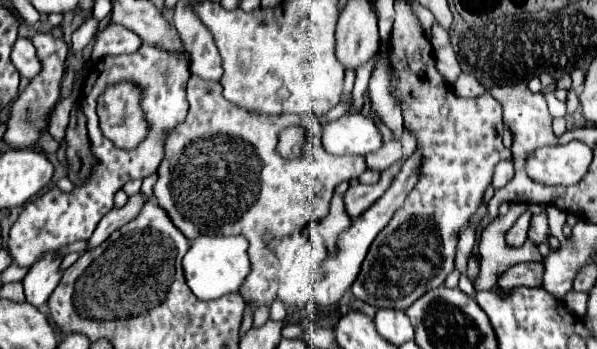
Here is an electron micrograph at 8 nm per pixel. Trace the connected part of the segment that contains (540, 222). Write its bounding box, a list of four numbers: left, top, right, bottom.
[528,212,552,246]

